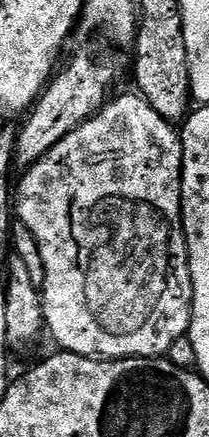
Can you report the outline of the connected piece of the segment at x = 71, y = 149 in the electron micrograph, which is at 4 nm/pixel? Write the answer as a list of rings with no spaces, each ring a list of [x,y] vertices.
[[[138,94],[132,96],[116,95],[110,102],[104,104],[97,115],[91,116],[81,126],[77,126],[77,130],[73,130],[65,138],[61,138],[61,142],[57,142],[57,146],[53,146],[53,150],[49,150],[49,154],[45,154],[33,165],[32,168],[26,169],[22,173],[23,181],[17,184],[17,220],[18,223],[24,224],[33,234],[33,238],[37,238],[39,249],[41,250],[41,258],[45,262],[45,282],[41,289],[43,297],[43,323],[46,331],[51,332],[51,336],[56,340],[58,347],[65,352],[73,354],[81,354],[82,356],[90,356],[92,358],[102,358],[104,360],[124,360],[130,356],[140,356],[141,358],[166,357],[169,346],[173,346],[173,342],[177,342],[177,338],[188,335],[191,326],[191,299],[193,298],[193,286],[191,285],[191,267],[187,261],[187,239],[183,233],[183,199],[181,198],[181,182],[183,181],[183,141],[180,133],[177,131],[176,125],[170,120],[161,118],[161,114],[157,114],[157,110],[153,110],[153,106],[149,106],[149,102],[145,102],[143,97]]]

